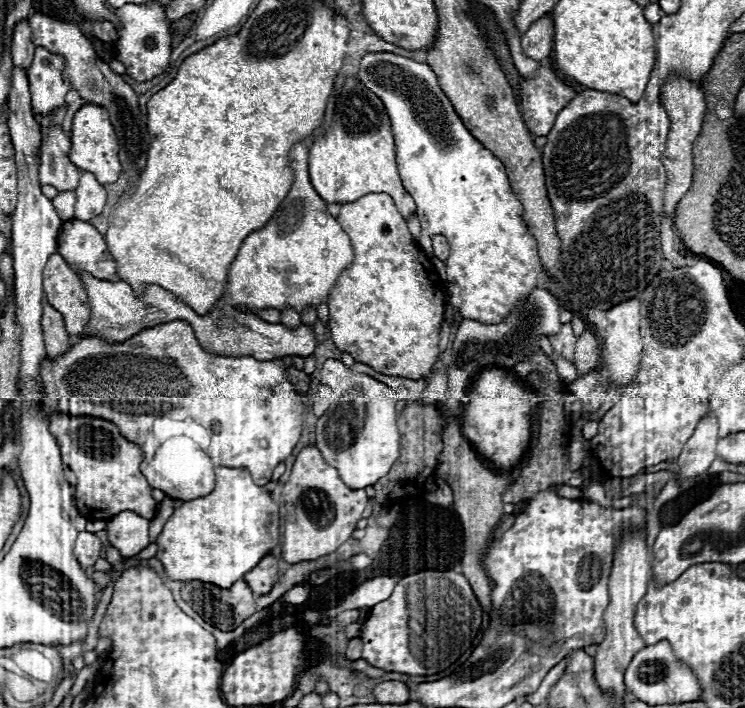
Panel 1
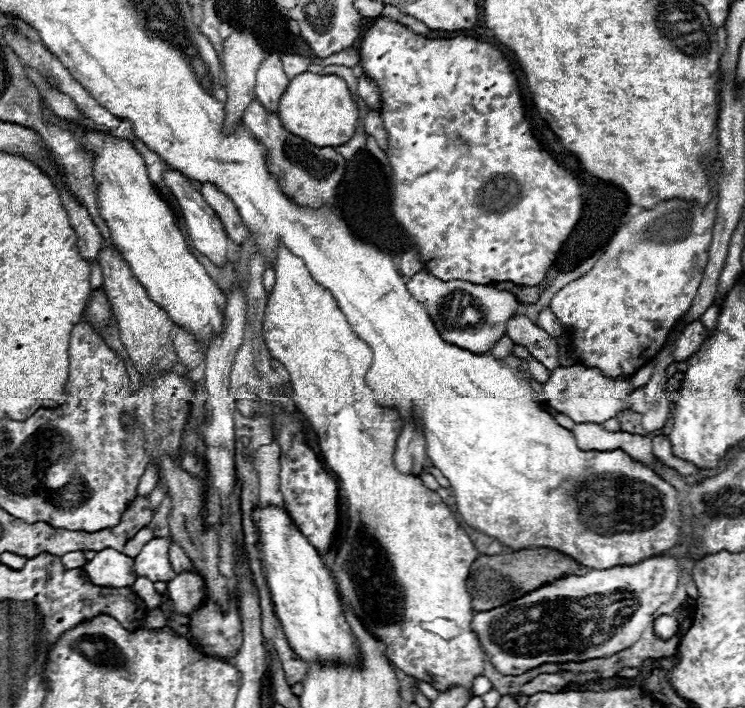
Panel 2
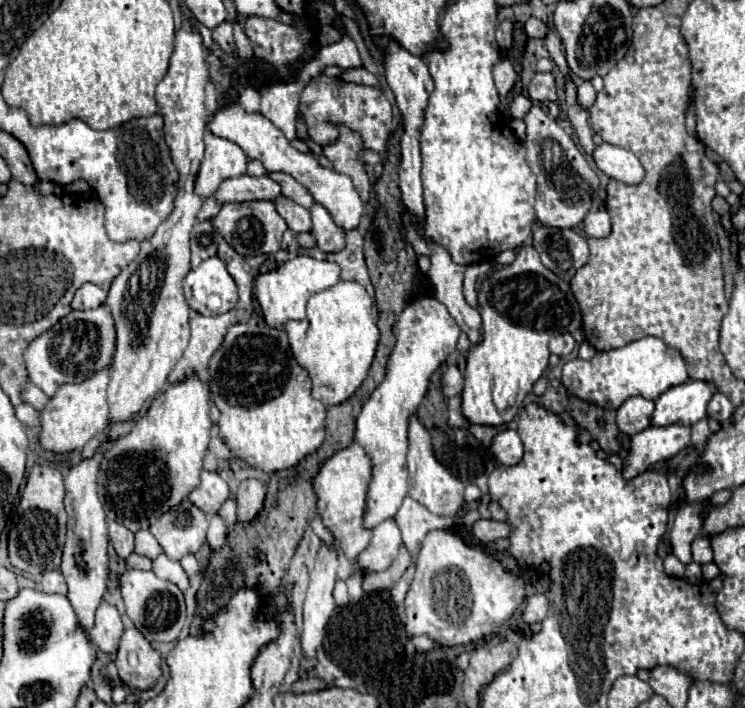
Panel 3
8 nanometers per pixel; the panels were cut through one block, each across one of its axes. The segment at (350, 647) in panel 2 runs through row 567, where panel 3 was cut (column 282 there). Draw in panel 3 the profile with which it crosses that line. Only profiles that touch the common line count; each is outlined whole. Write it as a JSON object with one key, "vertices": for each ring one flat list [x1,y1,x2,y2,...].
{"vertices":[[300,254,280,268,260,274,256,278,256,298,262,308,264,320,268,326,284,326,288,320,304,320,306,318,306,302,312,294,332,288,340,282,340,266,328,260,316,260,312,256]]}

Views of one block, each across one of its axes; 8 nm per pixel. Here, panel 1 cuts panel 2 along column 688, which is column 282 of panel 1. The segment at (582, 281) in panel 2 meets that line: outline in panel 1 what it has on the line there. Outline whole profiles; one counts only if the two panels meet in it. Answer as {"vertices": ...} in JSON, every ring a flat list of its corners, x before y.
{"vertices":[[296,142,288,158,294,170,294,184,290,192,268,224,262,230,248,234,228,270,226,290,232,296,234,306,246,306,250,310,282,310,284,306,294,306,298,312,306,306,318,306,322,300,328,300,336,278,354,260,350,238,328,214,326,202,310,184,308,142]]}

